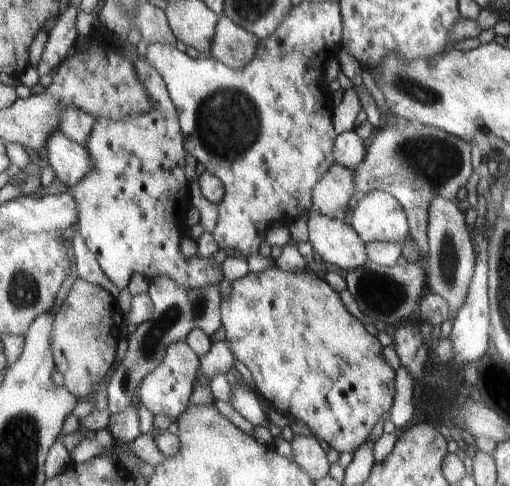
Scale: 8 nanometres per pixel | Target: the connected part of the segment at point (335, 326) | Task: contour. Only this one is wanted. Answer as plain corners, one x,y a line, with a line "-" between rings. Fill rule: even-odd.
273,265
262,272
251,272
241,278
231,282
231,292
227,297
221,296
221,322
225,328
227,342
235,354
235,358
243,363
251,372
255,381
255,386
265,401
276,410
289,415
293,420
300,420
311,430
311,433
318,439
328,443
338,451
339,454
349,452
355,454
366,442
374,424
382,418
383,414
391,409
394,401
394,371
389,368
389,364
383,360
381,346
379,342
365,332
364,324
361,324
341,302
341,296
314,272
306,269
303,272
290,273
280,270

